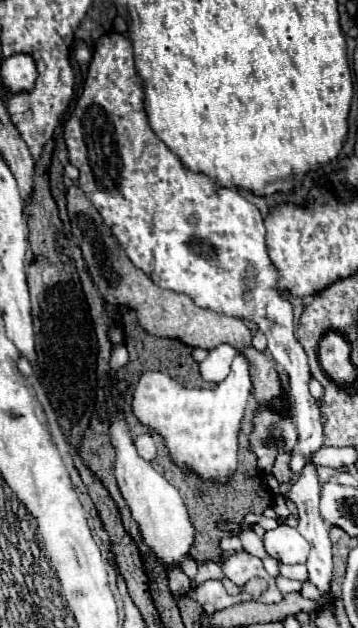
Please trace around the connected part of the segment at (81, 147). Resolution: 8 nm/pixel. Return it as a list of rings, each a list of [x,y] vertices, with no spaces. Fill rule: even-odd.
[[[108,34],[100,38],[96,44],[88,78],[84,84],[84,94],[78,98],[70,120],[64,128],[64,140],[68,146],[70,164],[78,168],[80,180],[78,186],[92,200],[96,210],[102,214],[104,222],[110,226],[118,244],[124,248],[128,258],[136,268],[152,278],[160,288],[168,288],[174,292],[182,292],[192,296],[198,306],[224,312],[226,316],[236,316],[258,324],[260,330],[268,338],[268,352],[278,362],[280,372],[290,378],[290,396],[294,402],[294,420],[298,426],[298,452],[306,458],[306,464],[296,482],[282,494],[286,500],[294,502],[298,508],[298,532],[312,544],[312,552],[308,556],[308,582],[312,582],[324,598],[330,596],[332,586],[332,542],[328,536],[326,524],[320,520],[318,500],[318,472],[312,456],[324,448],[324,428],[320,422],[320,408],[316,398],[308,392],[310,368],[308,356],[300,342],[294,336],[294,320],[292,320],[292,304],[284,294],[276,290],[278,272],[272,268],[272,262],[266,252],[266,228],[260,210],[238,194],[236,188],[218,186],[212,178],[200,172],[192,172],[182,166],[180,158],[152,132],[148,124],[148,116],[144,110],[144,86],[134,68],[134,52],[130,40],[122,34]]]

